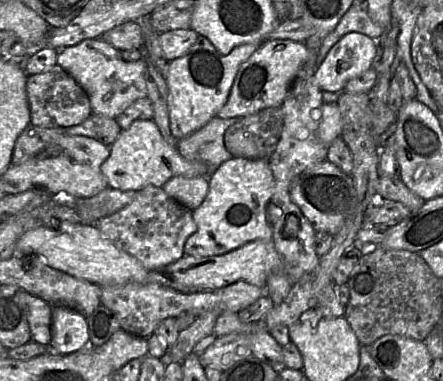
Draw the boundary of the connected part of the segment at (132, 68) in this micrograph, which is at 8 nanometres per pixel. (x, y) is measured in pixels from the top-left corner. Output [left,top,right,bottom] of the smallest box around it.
[57,39,148,119]

